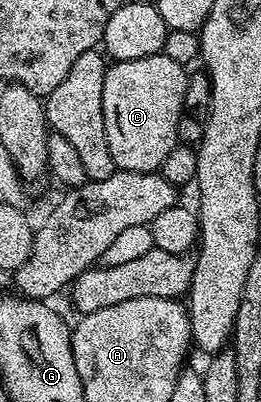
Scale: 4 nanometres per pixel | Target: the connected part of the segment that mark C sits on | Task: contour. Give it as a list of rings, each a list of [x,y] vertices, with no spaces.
[[[165,55],[135,58],[131,61],[110,63],[103,78],[103,122],[107,130],[107,146],[114,165],[123,172],[157,172],[163,158],[171,154],[179,141],[179,118],[183,110],[183,94],[187,79],[186,69],[179,62],[171,62]]]

